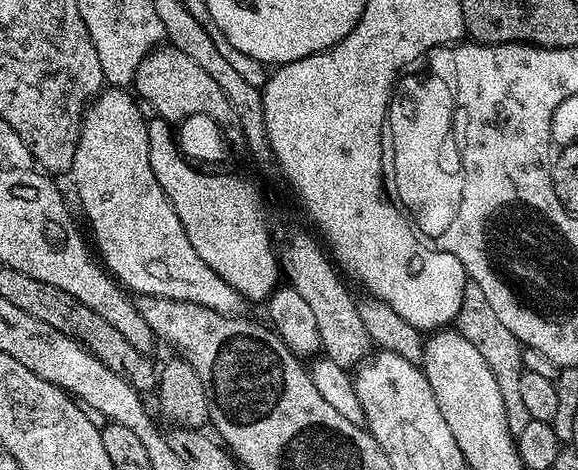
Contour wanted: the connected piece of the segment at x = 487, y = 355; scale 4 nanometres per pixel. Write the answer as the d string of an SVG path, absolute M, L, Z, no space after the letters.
M467 280L464 287L464 299L460 299L456 328L460 335L464 335L464 339L468 339L468 343L472 343L472 347L476 347L476 351L480 351L480 355L484 355L484 363L492 367L492 375L496 375L496 384L500 386L500 395L504 399L506 422L511 433L516 435L524 431L524 427L528 427L531 420L520 396L520 375L524 371L522 364L524 346L516 339L516 335L512 335L512 331L508 331L508 327L504 327L504 323L500 323L500 318L497 317L496 311L492 311L484 291L480 291L480 287L476 287L472 280Z

